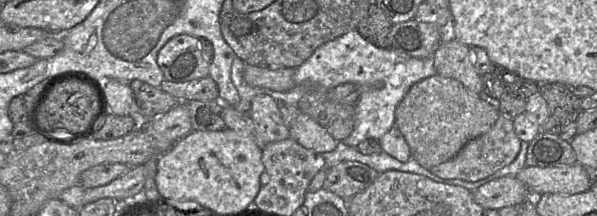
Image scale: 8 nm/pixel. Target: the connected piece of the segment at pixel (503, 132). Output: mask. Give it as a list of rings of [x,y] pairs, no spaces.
[[[500,114],[495,124],[486,133],[468,141],[454,158],[431,167],[429,171],[444,179],[479,181],[512,163],[517,157],[520,147],[521,140],[515,133],[513,120]]]

